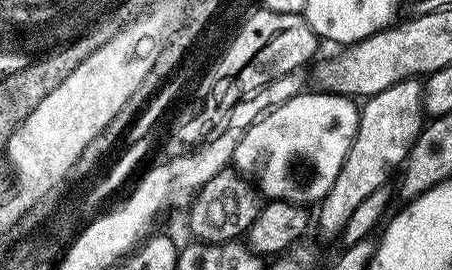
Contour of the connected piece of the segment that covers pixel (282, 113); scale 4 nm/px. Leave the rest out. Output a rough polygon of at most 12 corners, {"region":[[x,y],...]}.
{"region":[[301,91],[240,136],[265,198],[323,201],[354,143],[353,98]]}

